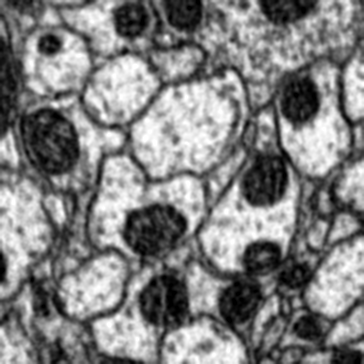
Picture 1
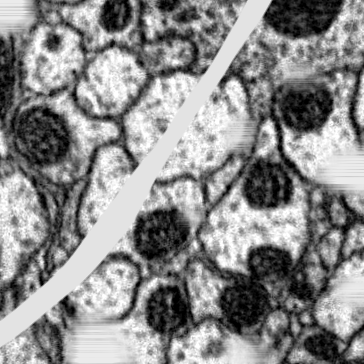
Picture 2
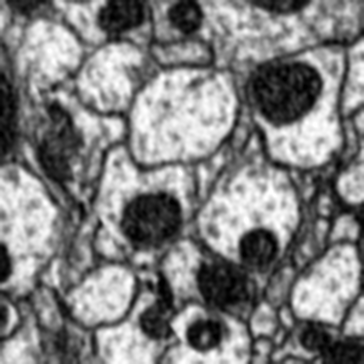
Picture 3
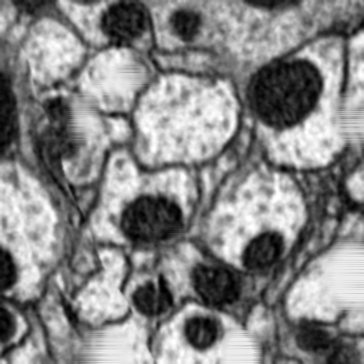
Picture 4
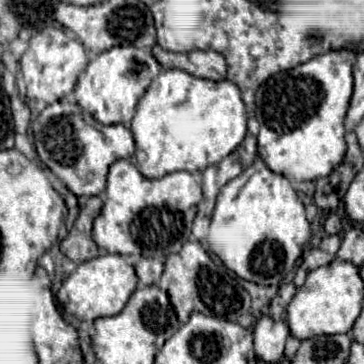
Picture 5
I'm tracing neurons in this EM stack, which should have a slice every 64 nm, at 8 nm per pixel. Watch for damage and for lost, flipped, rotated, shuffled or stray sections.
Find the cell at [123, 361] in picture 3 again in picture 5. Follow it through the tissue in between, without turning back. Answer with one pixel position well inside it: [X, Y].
[127, 343]

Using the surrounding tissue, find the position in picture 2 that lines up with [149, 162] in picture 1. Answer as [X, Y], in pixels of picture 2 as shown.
[140, 152]

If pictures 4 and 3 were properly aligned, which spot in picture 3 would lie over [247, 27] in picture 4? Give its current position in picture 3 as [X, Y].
[248, 23]

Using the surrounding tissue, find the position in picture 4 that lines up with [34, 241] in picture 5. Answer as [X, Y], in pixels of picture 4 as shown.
[44, 261]

